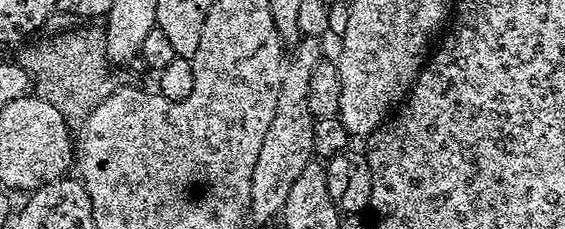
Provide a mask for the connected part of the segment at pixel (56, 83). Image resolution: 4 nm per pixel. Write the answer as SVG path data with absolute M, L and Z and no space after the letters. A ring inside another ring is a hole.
M96 24L80 25L84 26L77 30L64 30L53 38L44 38L41 42L26 47L18 57L18 65L28 74L35 97L45 98L47 102L54 104L54 108L58 108L58 112L62 112L62 116L70 124L83 123L84 118L90 116L90 112L94 112L94 108L98 108L98 104L102 104L102 100L106 100L106 96L110 96L110 92L118 85L118 79L112 75L113 63L108 61L103 29L99 25L92 26Z

